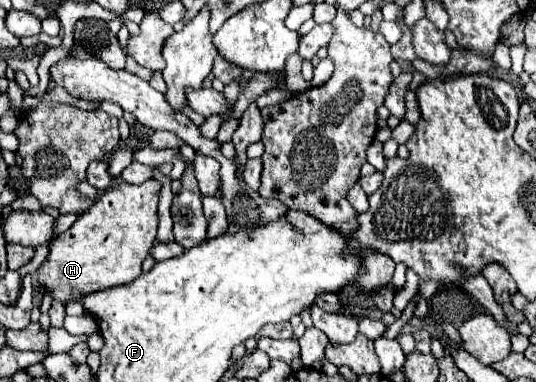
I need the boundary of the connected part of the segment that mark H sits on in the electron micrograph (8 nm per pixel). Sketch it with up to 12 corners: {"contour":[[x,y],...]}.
{"contour":[[161,183],[109,187],[57,237],[53,299],[141,275]]}

